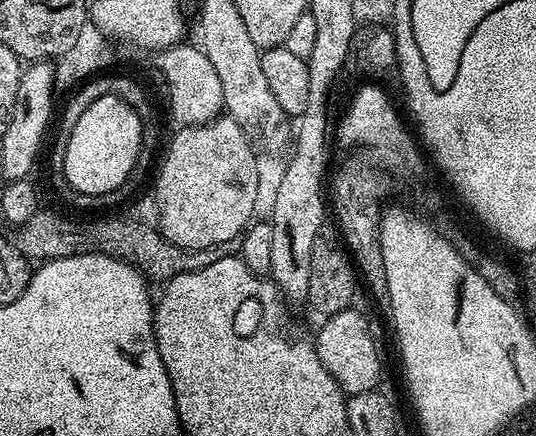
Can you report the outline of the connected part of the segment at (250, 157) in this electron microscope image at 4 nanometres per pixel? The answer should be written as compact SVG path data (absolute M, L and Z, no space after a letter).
M221 116L201 126L182 126L175 131L177 134L168 142L168 151L164 154L164 163L160 166L160 175L156 178L156 214L160 217L158 229L170 244L184 250L202 250L211 246L222 246L227 241L237 240L248 229L253 221L252 213L256 210L256 197L260 194L260 170L256 167L256 154L248 143L249 135L230 117Z

